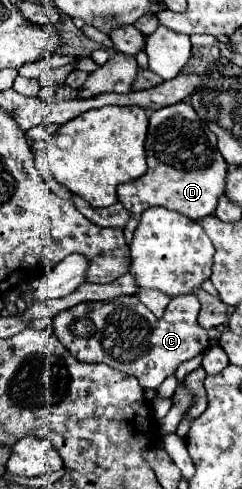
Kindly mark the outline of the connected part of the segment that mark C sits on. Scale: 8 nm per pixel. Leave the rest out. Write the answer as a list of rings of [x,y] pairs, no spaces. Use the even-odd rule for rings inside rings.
[[[196,294],[172,298],[160,318],[156,318],[136,296],[120,296],[108,302],[82,302],[80,306],[72,306],[72,310],[62,310],[60,314],[56,314],[52,326],[58,340],[80,362],[104,362],[120,372],[136,376],[144,388],[158,388],[164,378],[174,374],[182,362],[198,356],[210,346],[208,330],[204,330],[196,320],[198,310],[200,302]]]

